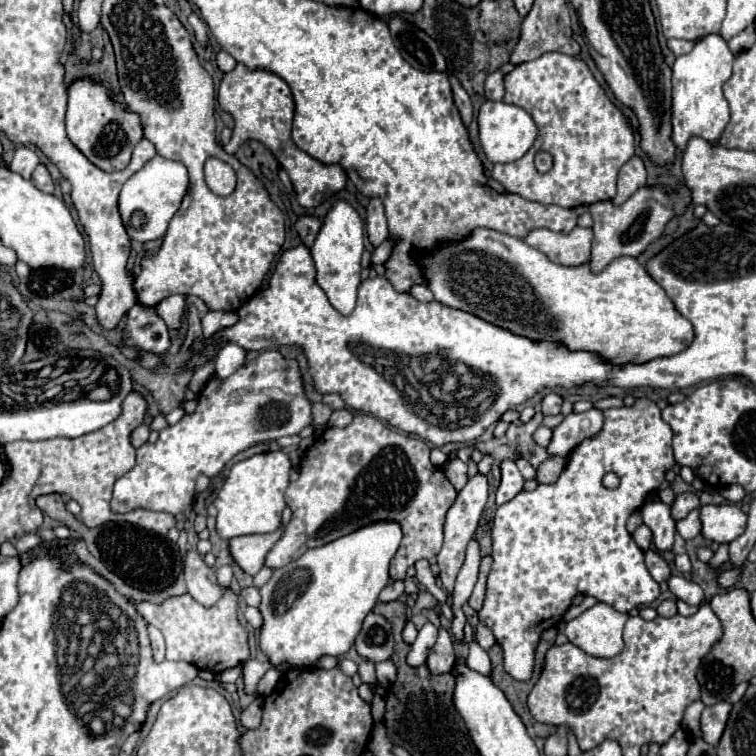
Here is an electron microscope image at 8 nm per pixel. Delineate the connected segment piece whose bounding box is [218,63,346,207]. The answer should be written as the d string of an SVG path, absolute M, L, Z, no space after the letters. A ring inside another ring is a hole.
M238 63L236 69L226 73L220 83L218 105L226 113L230 113L236 121L232 137L228 145L224 147L224 151L234 155L238 151L238 147L242 145L242 141L246 141L246 139L256 139L256 141L264 143L274 153L280 167L288 173L288 177L294 185L294 191L296 191L296 199L302 207L316 207L328 193L338 193L346 185L346 173L340 165L320 163L318 159L310 157L306 151L302 151L294 145L294 141L290 137L294 101L292 101L290 87L278 75L260 71L260 69L250 71Z

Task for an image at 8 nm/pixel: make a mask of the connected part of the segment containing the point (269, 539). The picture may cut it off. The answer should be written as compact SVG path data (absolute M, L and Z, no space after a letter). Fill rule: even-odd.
M286 507L284 513L282 513L282 527L278 531L274 531L274 533L266 533L266 535L242 535L242 537L234 537L232 541L228 541L232 559L240 565L240 569L246 575L256 575L260 571L260 567L264 565L266 553L282 537L284 525L290 521L290 515L292 513Z

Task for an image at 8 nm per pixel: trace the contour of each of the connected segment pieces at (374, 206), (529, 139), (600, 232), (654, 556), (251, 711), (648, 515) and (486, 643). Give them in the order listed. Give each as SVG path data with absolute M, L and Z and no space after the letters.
M372 197L368 207L366 207L366 233L370 243L376 247L384 239L388 239L388 225L386 225L386 215L384 215L384 205L378 197Z
M486 101L480 107L478 113L478 129L480 129L480 145L488 157L490 163L510 163L510 161L518 161L536 141L538 129L532 121L532 117L516 107L516 105L508 105L504 101Z
M650 185L640 187L626 203L622 205L606 205L606 201L592 203L590 215L594 215L594 241L592 241L592 271L602 271L610 261L622 255L638 257L654 239L664 233L664 225L672 217L682 217L690 207L692 197L686 185L680 185L674 193L668 193L662 187Z
M646 551L646 567L648 567L650 575L652 575L658 583L668 581L670 575L672 575L668 563L666 563L666 561L662 559L662 555L656 553L656 551Z
M254 699L240 715L240 723L246 727L246 729L252 729L260 723L262 719L262 701L260 699Z
M646 503L642 507L642 519L644 519L644 525L648 525L654 535L656 551L660 553L670 551L674 545L674 535L676 535L676 523L670 515L670 505Z
M478 623L478 627L476 627L476 641L478 641L478 645L480 645L482 649L486 649L486 651L496 643L492 631L490 631L484 623Z

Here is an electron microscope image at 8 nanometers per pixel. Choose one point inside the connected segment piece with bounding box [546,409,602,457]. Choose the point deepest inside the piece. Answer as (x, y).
(576, 427)

